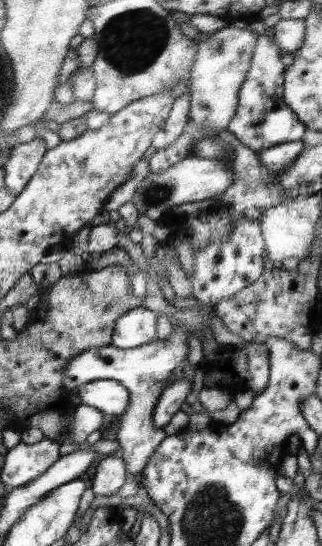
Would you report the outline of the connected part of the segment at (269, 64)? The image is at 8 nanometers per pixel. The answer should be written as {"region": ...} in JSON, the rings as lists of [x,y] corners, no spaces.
{"region":[[[266,33],[257,35],[257,46],[253,52],[251,67],[241,91],[238,92],[240,104],[238,104],[237,112],[234,112],[234,119],[228,125],[230,133],[255,152],[286,142],[301,141],[306,132],[306,126],[298,121],[296,114],[286,105],[285,66],[279,52],[277,41],[272,37]]]}

